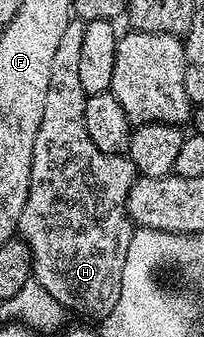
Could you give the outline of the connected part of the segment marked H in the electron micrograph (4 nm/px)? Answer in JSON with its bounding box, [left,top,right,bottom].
[17,18,138,321]

